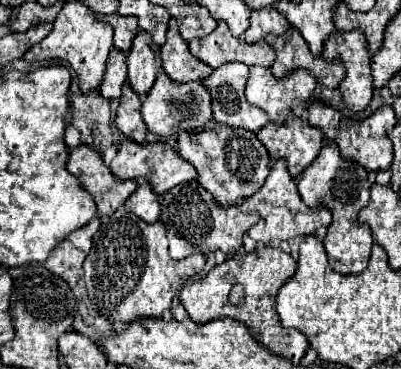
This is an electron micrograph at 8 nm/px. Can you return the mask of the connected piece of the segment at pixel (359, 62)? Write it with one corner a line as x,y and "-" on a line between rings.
360,29
346,33
334,31
326,43
322,57
332,61
340,57
346,73
340,83
340,95
352,111
362,111
372,99
372,75
370,75
370,51
366,35

